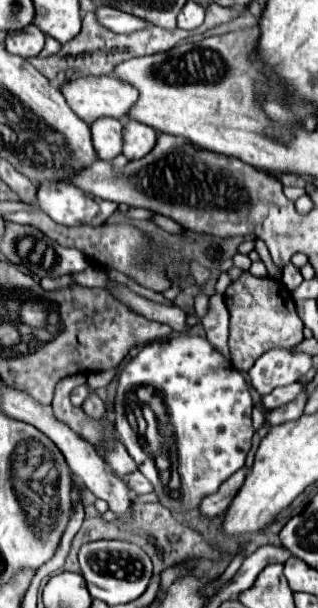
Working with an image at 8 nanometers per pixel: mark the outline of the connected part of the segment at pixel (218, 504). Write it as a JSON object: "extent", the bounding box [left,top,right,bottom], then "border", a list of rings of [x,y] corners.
{"extent":[199,467,247,519],"border":[[[243,467],[241,471],[237,471],[237,475],[229,477],[229,479],[219,487],[217,495],[207,495],[207,497],[201,501],[201,505],[199,505],[201,515],[213,519],[213,517],[217,517],[219,513],[227,511],[227,507],[231,505],[233,497],[235,497],[237,491],[241,489],[241,485],[243,485],[243,481],[245,481],[245,475],[247,475],[247,467]]]}

